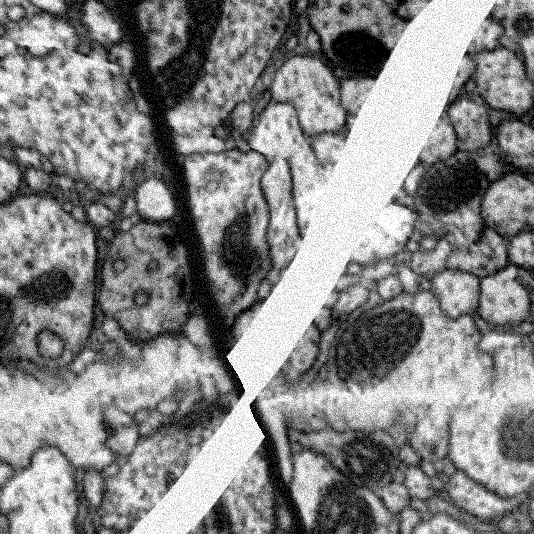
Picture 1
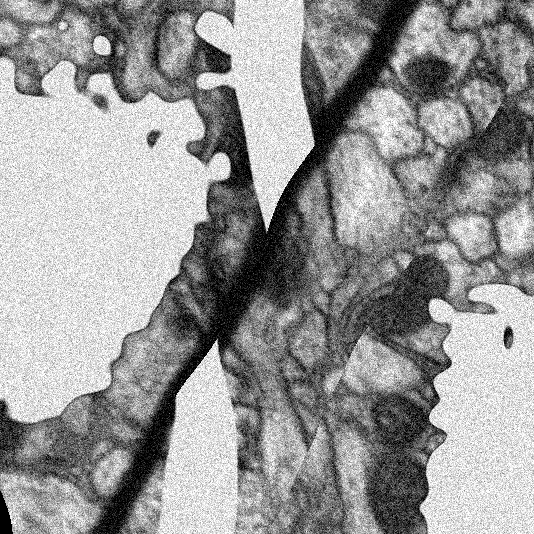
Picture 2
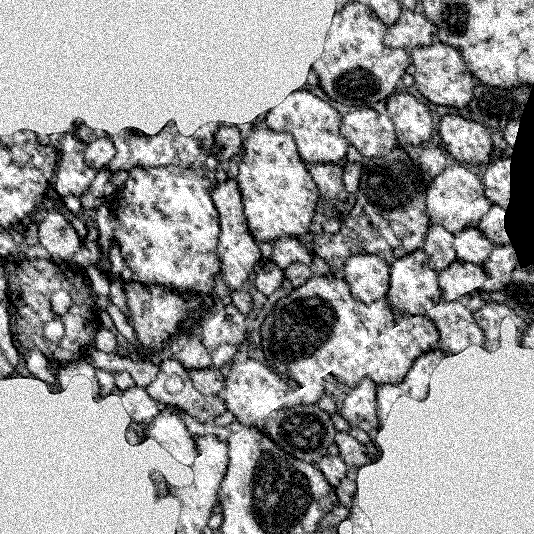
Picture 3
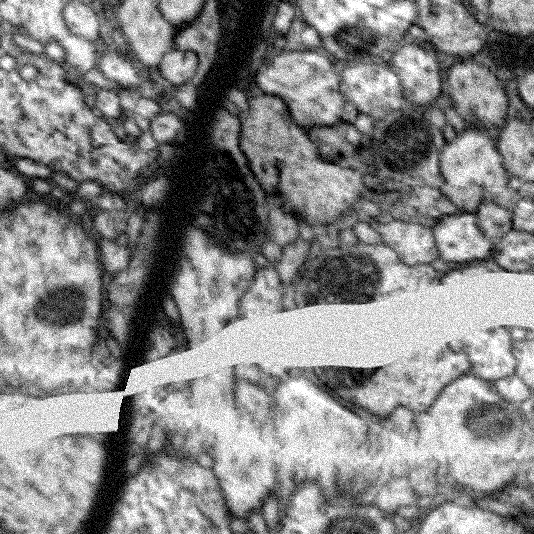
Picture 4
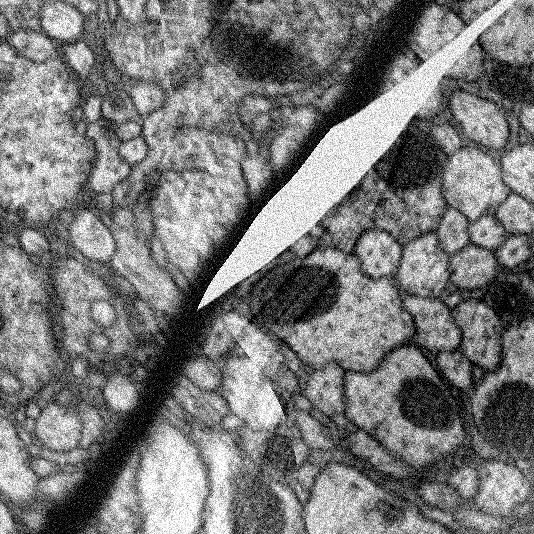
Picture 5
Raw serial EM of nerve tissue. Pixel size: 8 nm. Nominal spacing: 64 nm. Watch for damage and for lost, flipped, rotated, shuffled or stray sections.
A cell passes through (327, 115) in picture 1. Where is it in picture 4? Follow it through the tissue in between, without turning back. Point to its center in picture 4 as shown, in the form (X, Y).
(309, 83)

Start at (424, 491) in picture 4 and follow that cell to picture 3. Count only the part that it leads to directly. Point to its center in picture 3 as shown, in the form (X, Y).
(353, 453)

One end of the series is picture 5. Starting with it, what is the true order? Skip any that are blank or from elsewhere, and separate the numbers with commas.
5, 3, 1, 2, 4

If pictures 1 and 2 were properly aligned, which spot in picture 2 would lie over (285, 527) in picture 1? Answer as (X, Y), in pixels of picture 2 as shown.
(310, 517)

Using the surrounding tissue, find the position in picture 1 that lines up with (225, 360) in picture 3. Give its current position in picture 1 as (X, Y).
(298, 377)

